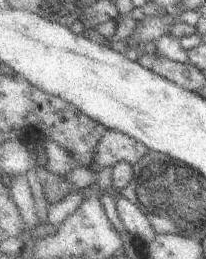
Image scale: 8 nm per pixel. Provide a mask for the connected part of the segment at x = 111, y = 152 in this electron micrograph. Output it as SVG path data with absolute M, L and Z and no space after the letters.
M109 129L98 148L96 164L99 164L100 168L106 168L106 166L115 167L120 162L129 162L135 165L148 153L152 152L147 144L114 129Z

